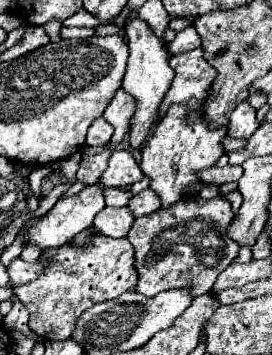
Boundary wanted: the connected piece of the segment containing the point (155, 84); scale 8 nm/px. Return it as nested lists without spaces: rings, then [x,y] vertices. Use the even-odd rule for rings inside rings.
[[[138,16],[136,18],[130,18],[126,22],[126,36],[130,40],[130,58],[128,58],[128,68],[126,68],[126,76],[122,80],[122,88],[132,94],[138,102],[138,110],[130,122],[130,134],[128,134],[128,140],[134,148],[138,148],[150,126],[156,122],[156,112],[158,112],[158,106],[166,94],[166,90],[170,88],[170,82],[174,78],[174,70],[170,70],[168,66],[168,52],[162,48],[160,40],[156,38],[156,34],[152,32],[152,28],[148,26],[148,22],[140,20]]]

